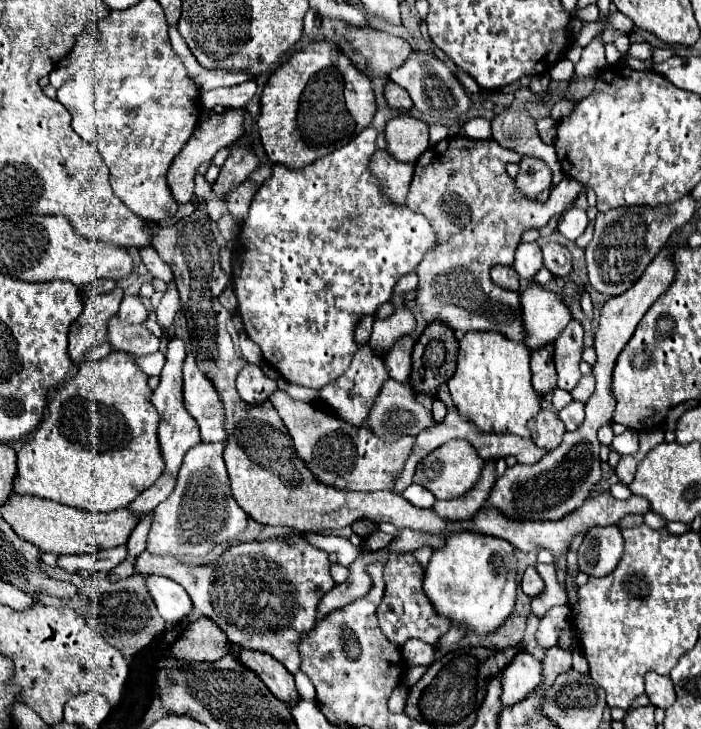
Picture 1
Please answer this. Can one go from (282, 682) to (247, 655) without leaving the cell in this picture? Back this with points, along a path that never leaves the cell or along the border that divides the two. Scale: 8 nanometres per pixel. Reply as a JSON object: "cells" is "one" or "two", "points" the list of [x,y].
{"cells":"one","points":[[279,678]]}

